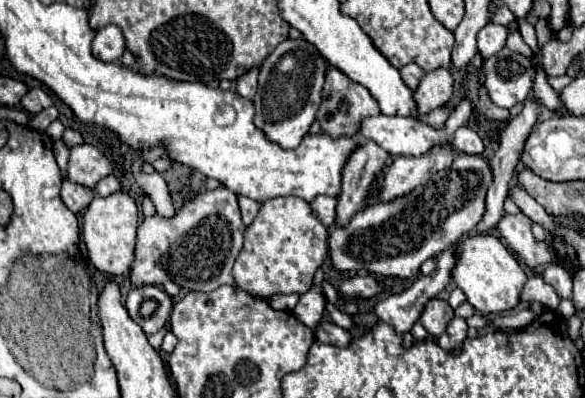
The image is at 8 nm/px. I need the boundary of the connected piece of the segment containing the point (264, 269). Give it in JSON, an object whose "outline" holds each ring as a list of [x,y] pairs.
{"outline":[[[275,197],[261,203],[255,221],[245,229],[233,279],[239,289],[263,299],[277,293],[307,293],[327,251],[327,227],[313,215],[311,205],[299,197]]]}

